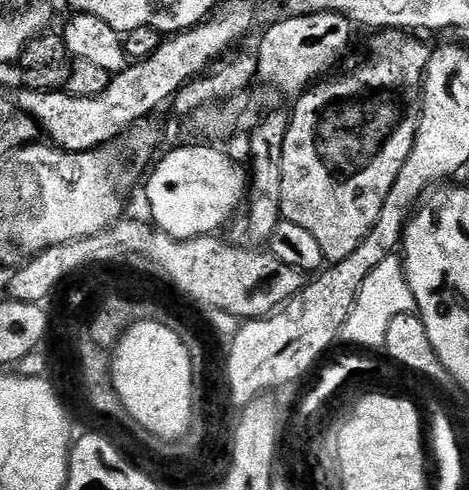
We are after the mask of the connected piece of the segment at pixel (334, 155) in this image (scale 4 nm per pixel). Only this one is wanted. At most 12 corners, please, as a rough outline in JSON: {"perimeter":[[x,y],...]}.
{"perimeter":[[380,31],[302,91],[282,219],[327,264],[368,237],[418,128],[431,48]]}

